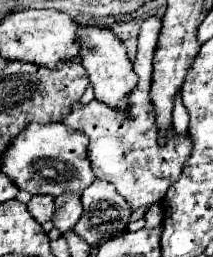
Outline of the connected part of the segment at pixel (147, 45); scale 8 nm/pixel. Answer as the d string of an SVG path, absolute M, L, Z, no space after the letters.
M150 17L142 23L138 35L138 53L134 59L134 71L140 75L140 83L130 93L130 109L116 111L98 99L82 105L76 103L72 113L64 119L64 123L72 129L78 129L88 135L88 159L92 163L92 171L98 179L104 179L116 187L132 211L148 209L154 203L160 203L172 183L176 183L182 175L182 167L188 161L192 151L192 137L188 133L178 133L170 127L164 133L164 143L160 145L160 131L156 127L156 111L150 99L150 85L152 85L152 59L156 53L160 33L160 19Z

